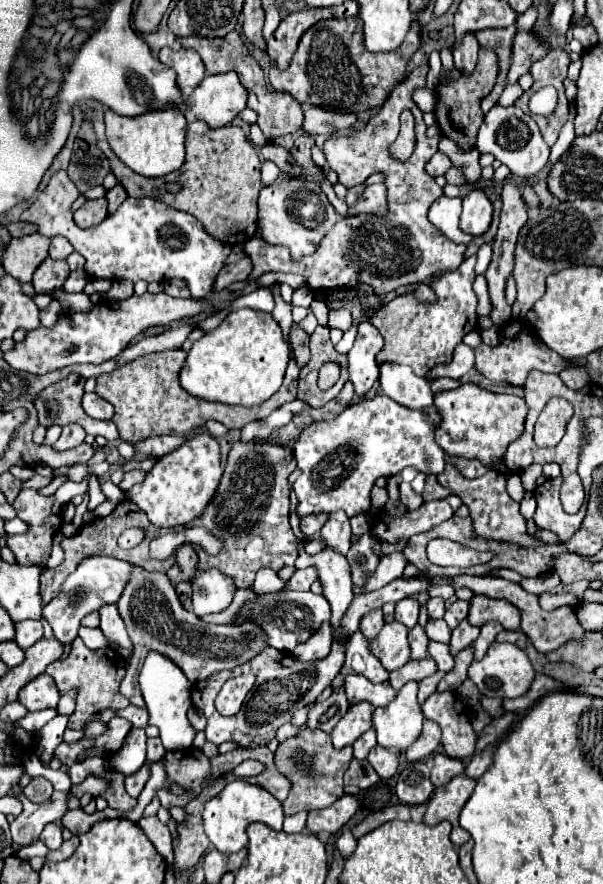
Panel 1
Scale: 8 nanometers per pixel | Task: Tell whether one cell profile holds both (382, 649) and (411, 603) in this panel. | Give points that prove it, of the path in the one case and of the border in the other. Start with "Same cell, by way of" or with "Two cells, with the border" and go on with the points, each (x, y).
Two cells, with the border (395, 619), (398, 622), (401, 622), (406, 628), (409, 629)

